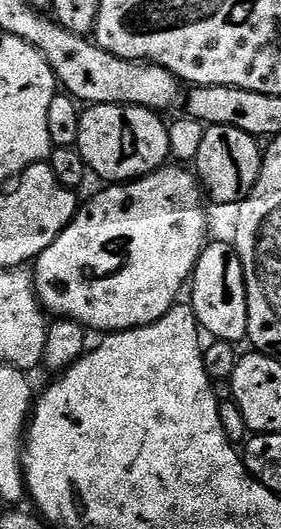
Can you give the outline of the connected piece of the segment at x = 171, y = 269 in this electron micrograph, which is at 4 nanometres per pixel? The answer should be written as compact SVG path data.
M182 165L160 167L152 174L143 177L143 179L131 179L129 183L115 183L107 186L105 188L107 191L100 192L95 199L90 199L87 203L85 200L79 206L78 213L73 221L62 230L60 237L56 237L56 241L52 241L52 245L48 245L48 249L44 249L44 253L38 256L32 267L34 290L38 293L38 301L51 316L71 319L72 322L82 324L91 332L113 333L115 331L131 331L133 327L146 327L149 323L155 323L157 319L162 319L170 312L170 308L179 302L180 296L178 294L181 293L182 286L184 286L184 291L187 284L191 282L194 267L208 242L208 236L206 236L206 207L202 204L204 191L196 178L195 172L193 170L185 171L185 169L187 168Z

